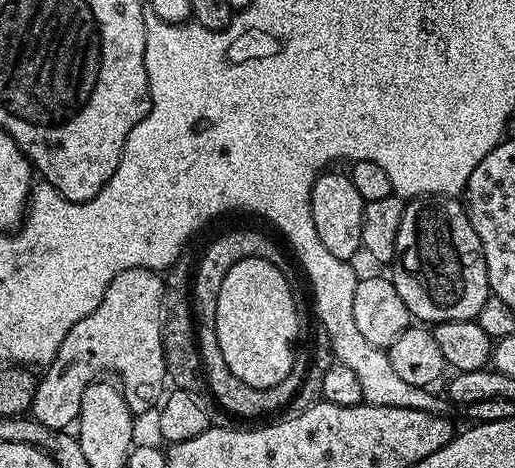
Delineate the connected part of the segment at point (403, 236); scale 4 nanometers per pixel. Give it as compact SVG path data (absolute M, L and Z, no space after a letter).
M424 196L410 199L404 205L401 228L397 228L395 261L390 263L389 270L391 283L397 288L397 296L401 296L412 319L423 324L470 322L478 319L481 304L485 304L489 297L487 265L481 240L473 228L466 205L455 196Z

